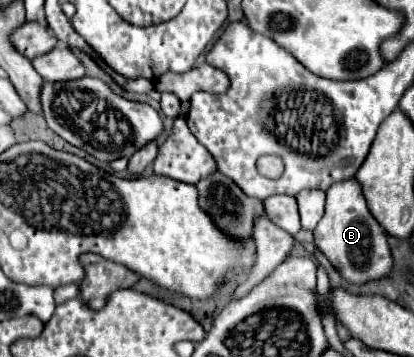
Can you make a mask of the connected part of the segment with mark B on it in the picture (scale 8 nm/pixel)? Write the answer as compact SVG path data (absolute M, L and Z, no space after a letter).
M347 179L327 189L325 215L317 223L313 237L315 245L327 257L327 261L341 273L345 281L353 285L385 279L393 271L393 255L387 243L387 235L369 213L361 195L361 185L355 179Z

